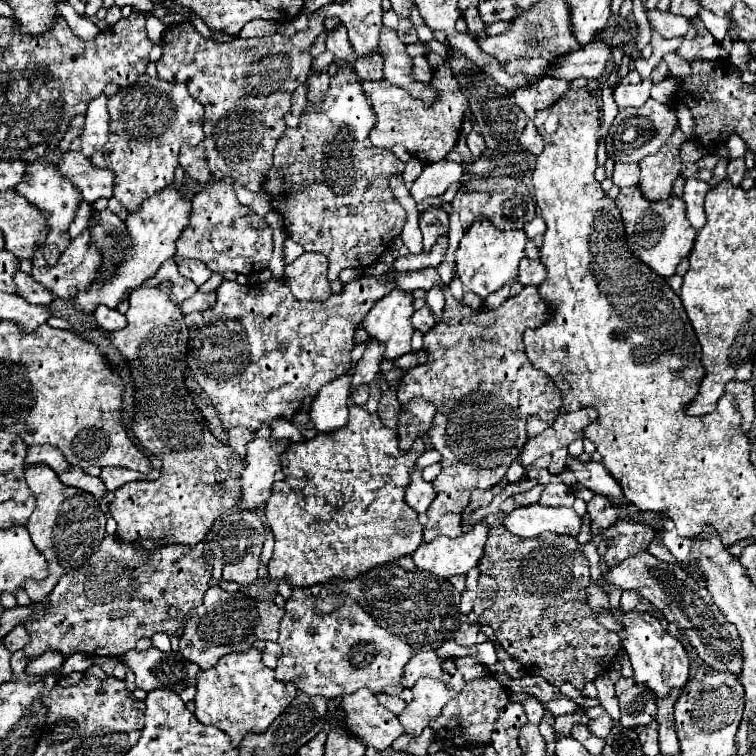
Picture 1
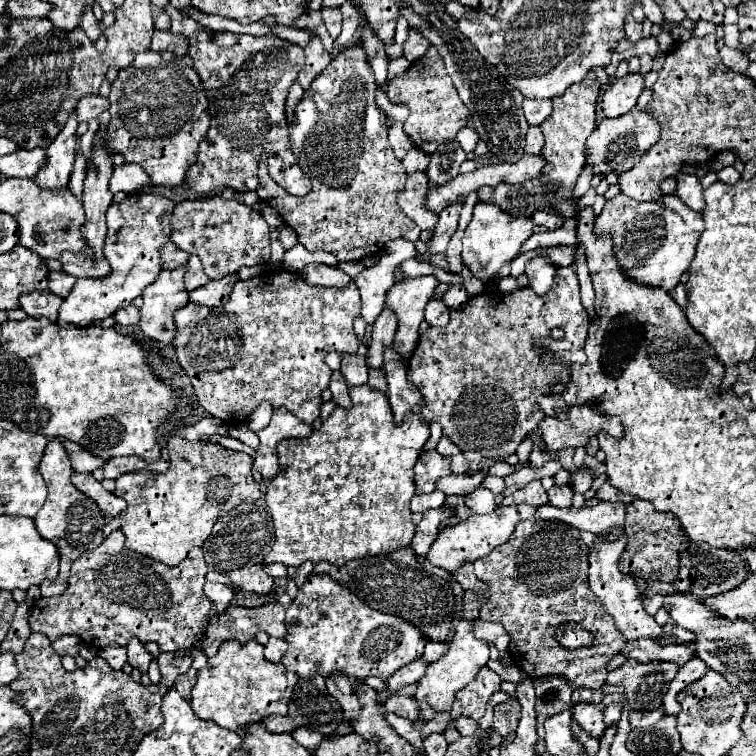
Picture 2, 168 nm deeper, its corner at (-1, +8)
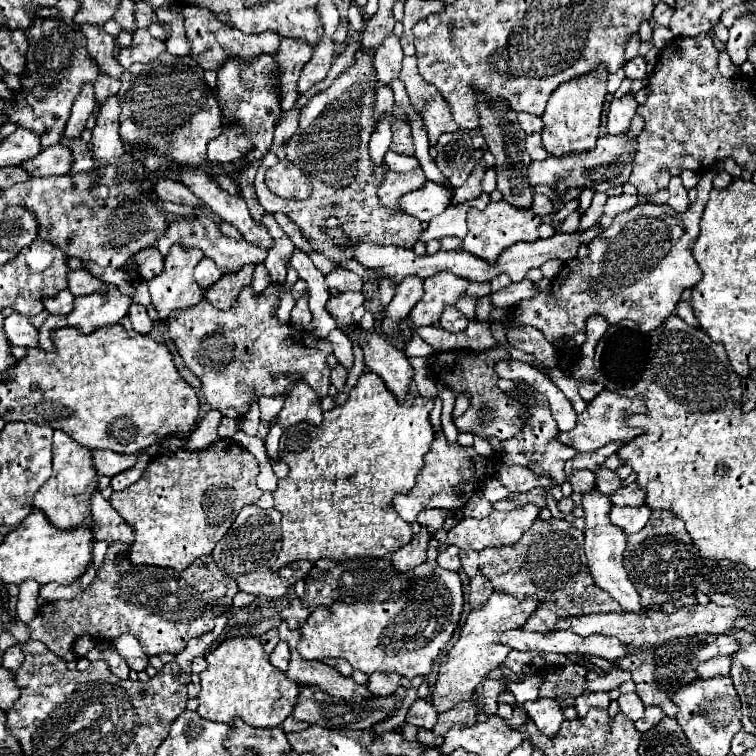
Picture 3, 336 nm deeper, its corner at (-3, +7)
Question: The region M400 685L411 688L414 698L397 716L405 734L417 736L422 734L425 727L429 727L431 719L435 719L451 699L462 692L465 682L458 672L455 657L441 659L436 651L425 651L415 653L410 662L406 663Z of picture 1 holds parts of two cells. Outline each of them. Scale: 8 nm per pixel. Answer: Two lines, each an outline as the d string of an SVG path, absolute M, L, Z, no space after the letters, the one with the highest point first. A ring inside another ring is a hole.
M436 651L415 653L410 662L405 665L400 685L404 688L412 688L417 679L422 677L443 678L443 663L446 660L455 660L455 657L441 659L436 655Z
M446 660L443 663L443 678L422 677L417 679L416 684L411 688L413 699L399 713L398 719L405 729L405 734L413 736L421 735L425 727L429 727L431 719L435 719L446 704L458 696L464 689L465 682L460 672L458 672L456 660Z

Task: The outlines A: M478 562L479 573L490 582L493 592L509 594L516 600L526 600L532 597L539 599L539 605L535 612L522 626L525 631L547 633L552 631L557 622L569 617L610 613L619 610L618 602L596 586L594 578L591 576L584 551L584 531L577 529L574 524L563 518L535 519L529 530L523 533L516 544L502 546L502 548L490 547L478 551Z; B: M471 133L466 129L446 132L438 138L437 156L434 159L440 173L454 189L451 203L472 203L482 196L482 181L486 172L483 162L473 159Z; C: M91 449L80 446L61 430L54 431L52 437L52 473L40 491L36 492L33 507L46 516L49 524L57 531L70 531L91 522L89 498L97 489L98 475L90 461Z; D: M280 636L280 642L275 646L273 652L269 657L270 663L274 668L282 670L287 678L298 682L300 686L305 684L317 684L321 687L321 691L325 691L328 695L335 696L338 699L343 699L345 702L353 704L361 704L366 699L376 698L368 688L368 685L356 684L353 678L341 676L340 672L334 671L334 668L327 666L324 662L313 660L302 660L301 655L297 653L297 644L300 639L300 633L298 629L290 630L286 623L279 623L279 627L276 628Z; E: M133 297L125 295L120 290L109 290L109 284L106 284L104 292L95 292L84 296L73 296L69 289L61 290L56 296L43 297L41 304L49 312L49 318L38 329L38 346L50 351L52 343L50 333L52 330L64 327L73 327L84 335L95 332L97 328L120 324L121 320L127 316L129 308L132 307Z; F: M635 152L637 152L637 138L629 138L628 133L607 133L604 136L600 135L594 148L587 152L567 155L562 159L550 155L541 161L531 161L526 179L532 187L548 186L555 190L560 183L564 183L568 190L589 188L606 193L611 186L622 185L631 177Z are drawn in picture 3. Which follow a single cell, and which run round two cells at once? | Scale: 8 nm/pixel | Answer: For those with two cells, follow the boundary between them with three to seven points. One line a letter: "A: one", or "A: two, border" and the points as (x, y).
A: one
B: two, border (479, 162), (468, 174), (464, 182), (453, 188)
C: one
D: two, border (280, 641), (283, 640), (289, 648), (289, 660), (285, 672)
E: two, border (76, 297), (68, 313), (51, 315)
F: one

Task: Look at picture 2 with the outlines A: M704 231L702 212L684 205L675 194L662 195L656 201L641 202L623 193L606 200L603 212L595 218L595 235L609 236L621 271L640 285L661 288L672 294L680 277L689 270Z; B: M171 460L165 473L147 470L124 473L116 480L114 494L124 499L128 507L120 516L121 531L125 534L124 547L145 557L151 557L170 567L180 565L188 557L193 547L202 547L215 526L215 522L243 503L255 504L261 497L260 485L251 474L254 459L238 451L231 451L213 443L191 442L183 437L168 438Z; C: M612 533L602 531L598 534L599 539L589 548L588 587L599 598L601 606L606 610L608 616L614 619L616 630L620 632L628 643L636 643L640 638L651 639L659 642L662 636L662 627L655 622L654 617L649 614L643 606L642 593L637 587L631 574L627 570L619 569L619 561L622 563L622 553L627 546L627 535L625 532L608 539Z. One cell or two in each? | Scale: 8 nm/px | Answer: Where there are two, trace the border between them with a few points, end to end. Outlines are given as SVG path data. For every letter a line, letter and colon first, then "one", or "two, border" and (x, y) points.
A: one
B: one
C: one

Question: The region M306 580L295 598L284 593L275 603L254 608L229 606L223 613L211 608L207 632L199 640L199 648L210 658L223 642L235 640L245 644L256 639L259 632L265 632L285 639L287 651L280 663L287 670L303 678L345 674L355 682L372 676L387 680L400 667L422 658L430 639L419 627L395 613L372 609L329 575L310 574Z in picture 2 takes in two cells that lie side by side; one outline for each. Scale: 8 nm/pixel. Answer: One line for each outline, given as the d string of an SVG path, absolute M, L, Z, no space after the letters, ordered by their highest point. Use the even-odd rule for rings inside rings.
M310 574L306 580L298 588L299 593L286 611L287 631L284 639L288 646L280 663L287 670L303 678L314 676L327 678L331 674L345 674L355 682L372 676L387 680L400 667L422 658L425 645L430 639L424 636L419 627L395 613L387 614L372 609L329 575Z
M284 593L275 603L268 602L261 605L261 607L229 606L223 613L218 613L213 607L210 609L206 635L199 640L199 648L210 658L216 655L219 646L223 642L235 640L245 644L249 640L256 639L256 635L259 632L265 632L273 637L285 638L287 631L287 624L285 624L286 611L292 602L293 598Z

